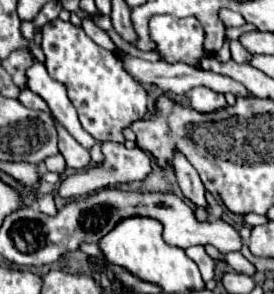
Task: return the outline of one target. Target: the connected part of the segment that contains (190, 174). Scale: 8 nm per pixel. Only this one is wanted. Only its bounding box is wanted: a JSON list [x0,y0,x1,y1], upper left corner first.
[173,155,209,211]

